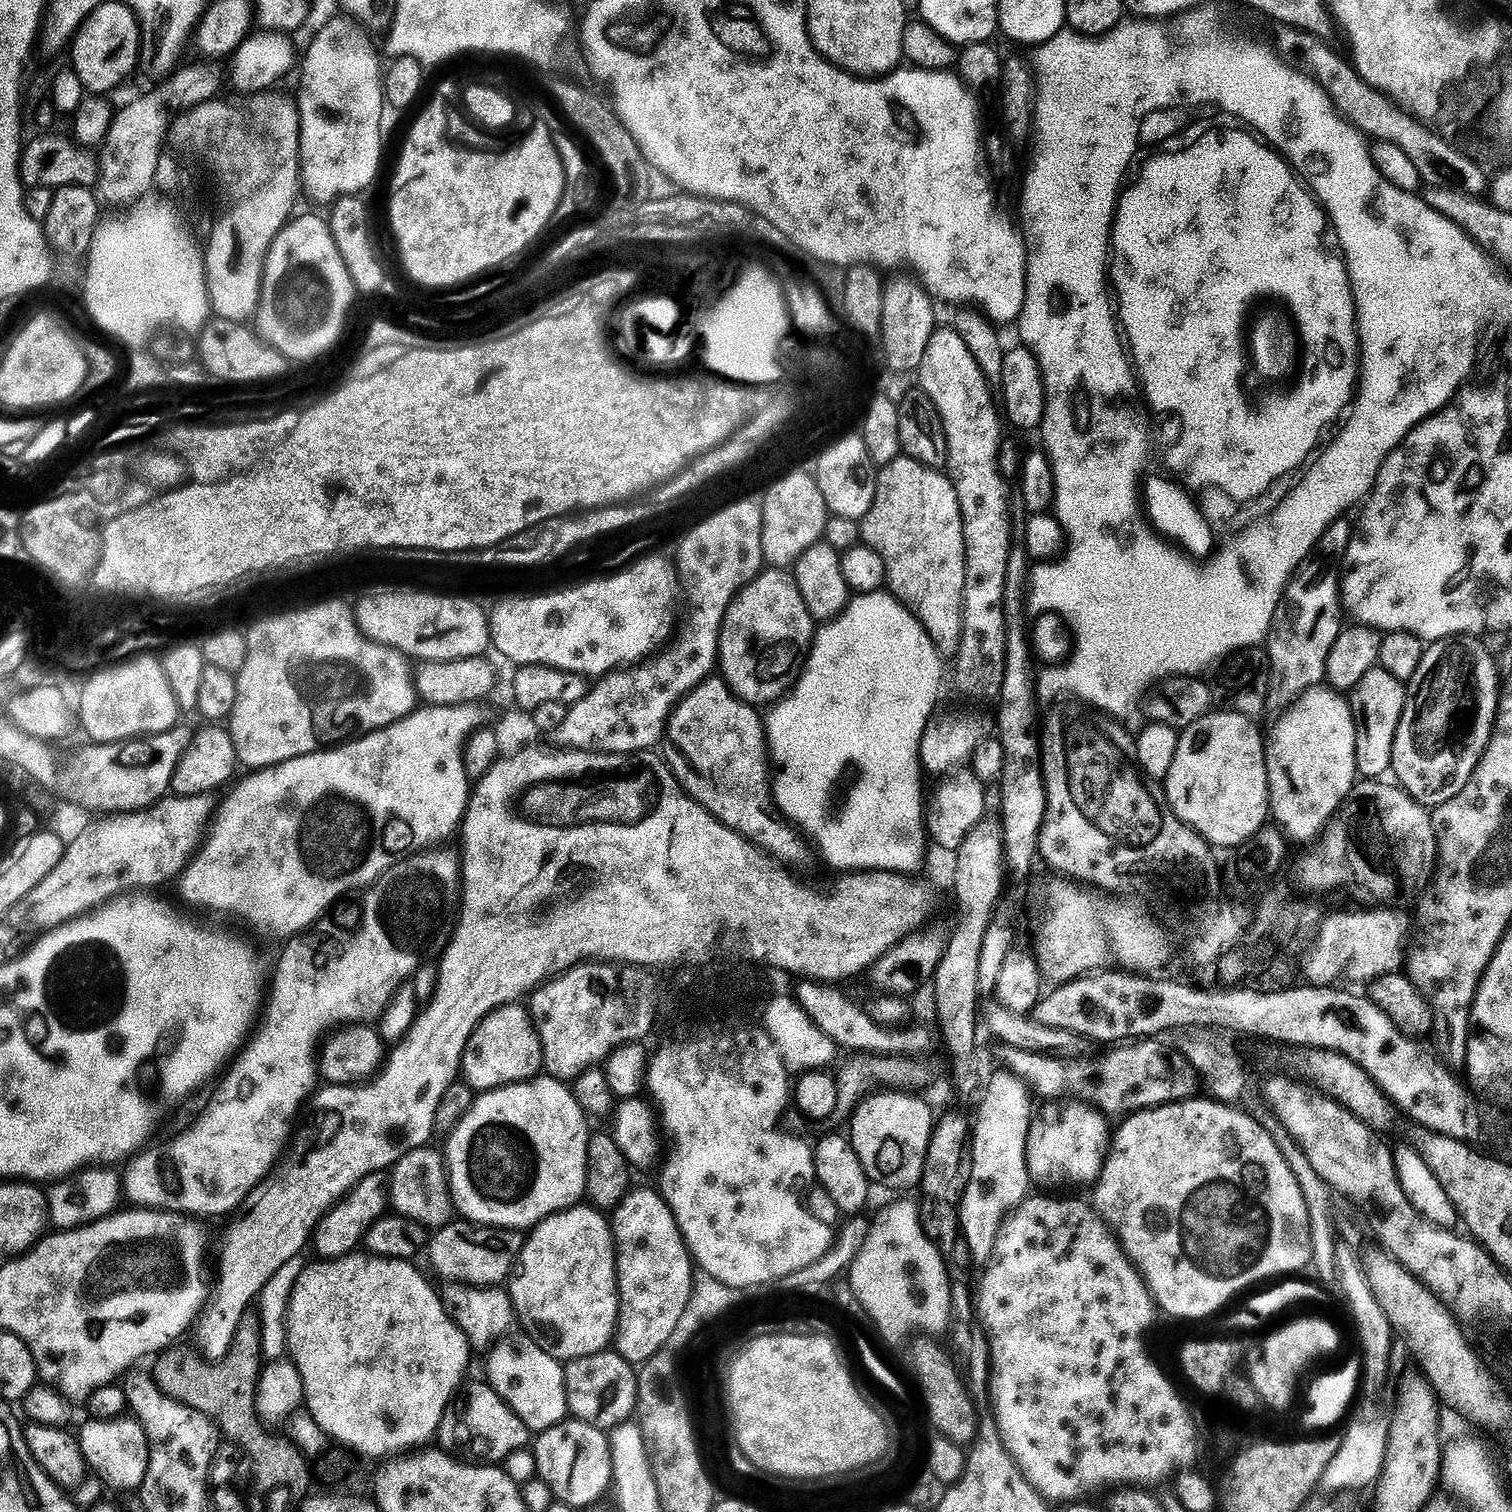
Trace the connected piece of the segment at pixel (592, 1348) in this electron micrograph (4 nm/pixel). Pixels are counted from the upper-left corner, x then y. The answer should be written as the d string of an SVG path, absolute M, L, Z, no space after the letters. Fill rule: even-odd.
M577 1206L567 1208L565 1212L558 1212L554 1216L549 1216L546 1220L541 1220L539 1224L531 1229L529 1240L523 1241L519 1257L514 1265L514 1271L506 1281L506 1291L512 1300L512 1311L515 1319L520 1319L520 1324L525 1333L532 1337L532 1341L546 1354L553 1356L555 1360L567 1362L569 1360L581 1360L587 1356L593 1356L605 1351L613 1343L616 1334L616 1319L620 1313L620 1292L616 1289L616 1238L612 1234L612 1225L609 1217L603 1211L591 1206Z

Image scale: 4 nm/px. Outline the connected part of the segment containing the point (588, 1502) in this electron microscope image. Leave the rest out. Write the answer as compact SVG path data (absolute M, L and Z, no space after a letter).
M569 1418L535 1437L536 1471L539 1479L544 1480L546 1486L550 1486L557 1501L570 1505L574 1510L588 1510L595 1501L595 1495L610 1482L611 1449L609 1437L601 1429L595 1428L593 1424Z

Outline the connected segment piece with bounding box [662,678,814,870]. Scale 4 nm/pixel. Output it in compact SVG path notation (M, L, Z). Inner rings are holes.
M709 678L702 681L689 696L684 697L676 705L669 716L666 739L662 744L665 756L663 759L672 769L680 787L692 799L697 800L711 816L721 820L730 830L749 840L754 847L784 868L788 870L808 868L812 864L814 848L798 831L797 825L786 819L776 804L774 772L770 767L766 724L762 716L756 712L759 711L753 705L747 704L732 693L723 678Z

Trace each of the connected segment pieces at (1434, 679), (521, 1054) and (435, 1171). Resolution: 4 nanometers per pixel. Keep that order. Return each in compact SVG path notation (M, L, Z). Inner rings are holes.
M1434 642L1429 645L1425 658L1409 681L1409 692L1404 696L1402 727L1408 730L1408 744L1420 760L1440 760L1440 756L1452 756L1452 772L1444 776L1444 784L1436 788L1440 792L1440 805L1454 800L1466 782L1474 774L1472 763L1477 756L1473 738L1473 721L1476 718L1476 678L1473 653L1451 648L1451 643Z
M511 1002L493 1009L480 1019L480 1024L474 1029L464 1047L462 1080L477 1093L483 1094L496 1088L505 1088L508 1084L523 1084L526 1080L535 1080L541 1075L543 1066L542 1042L536 1033L536 1023L532 1021L531 1011L525 1005L523 1008L520 1002Z
M432 1146L407 1152L390 1172L390 1204L405 1221L417 1220L429 1224L432 1230L449 1223L454 1216L454 1205L445 1157L441 1153L439 1156Z

